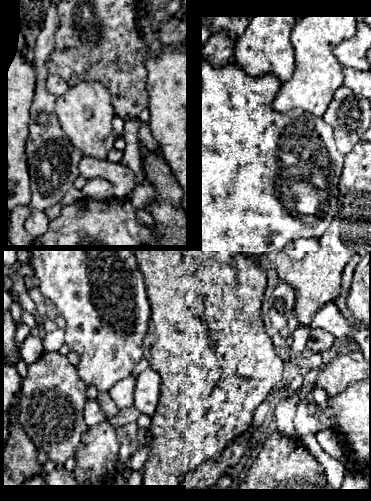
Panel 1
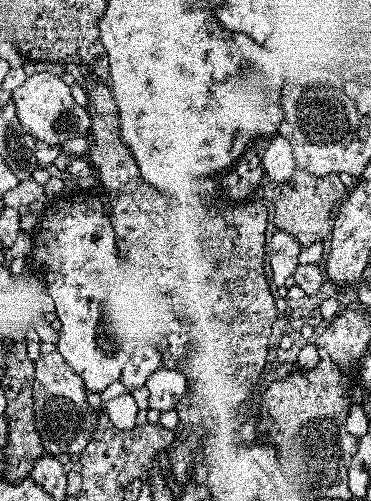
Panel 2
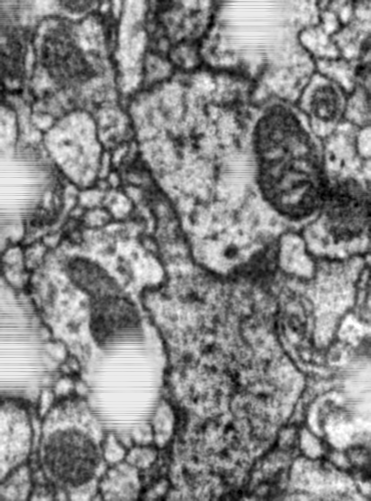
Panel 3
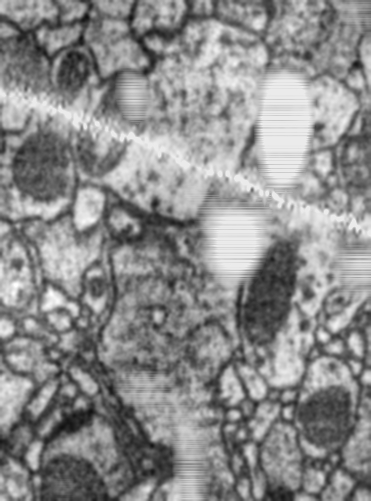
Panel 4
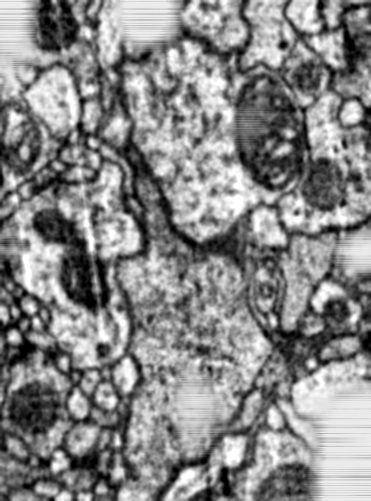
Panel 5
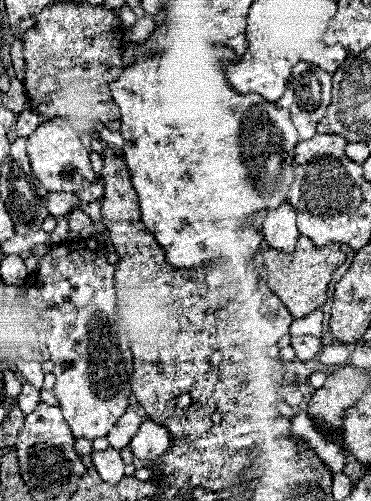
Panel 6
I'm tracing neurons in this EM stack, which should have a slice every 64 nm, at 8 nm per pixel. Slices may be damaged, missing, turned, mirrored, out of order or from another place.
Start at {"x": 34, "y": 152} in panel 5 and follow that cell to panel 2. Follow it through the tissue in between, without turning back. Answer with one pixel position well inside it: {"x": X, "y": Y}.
{"x": 16, "y": 146}

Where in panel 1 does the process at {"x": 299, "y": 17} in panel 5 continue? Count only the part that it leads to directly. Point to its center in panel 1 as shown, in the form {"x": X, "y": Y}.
{"x": 353, "y": 53}

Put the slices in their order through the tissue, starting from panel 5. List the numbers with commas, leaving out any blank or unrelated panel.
5, 3, 1, 4, 6, 2

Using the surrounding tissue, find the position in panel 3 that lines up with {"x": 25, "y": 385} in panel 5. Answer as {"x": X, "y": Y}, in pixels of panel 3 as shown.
{"x": 61, "y": 430}

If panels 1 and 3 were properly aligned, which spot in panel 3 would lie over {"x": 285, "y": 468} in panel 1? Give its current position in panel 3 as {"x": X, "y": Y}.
{"x": 316, "y": 485}

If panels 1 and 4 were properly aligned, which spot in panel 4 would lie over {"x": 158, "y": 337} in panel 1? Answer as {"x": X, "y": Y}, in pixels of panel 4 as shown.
{"x": 224, "y": 329}

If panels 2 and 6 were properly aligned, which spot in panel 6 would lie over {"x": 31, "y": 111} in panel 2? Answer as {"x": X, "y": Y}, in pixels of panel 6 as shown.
{"x": 39, "y": 161}

